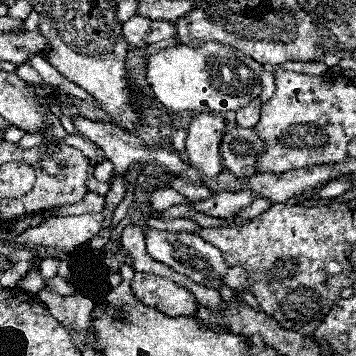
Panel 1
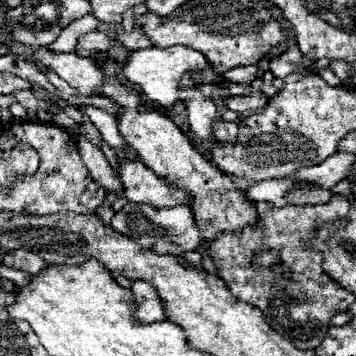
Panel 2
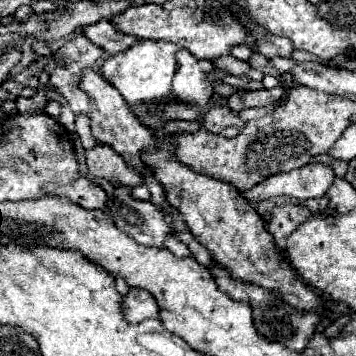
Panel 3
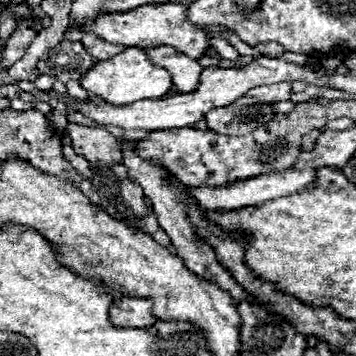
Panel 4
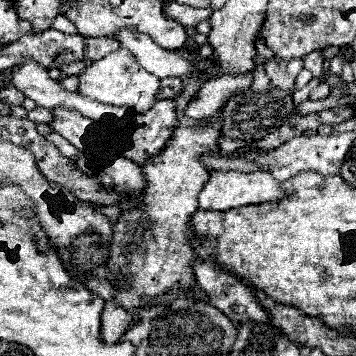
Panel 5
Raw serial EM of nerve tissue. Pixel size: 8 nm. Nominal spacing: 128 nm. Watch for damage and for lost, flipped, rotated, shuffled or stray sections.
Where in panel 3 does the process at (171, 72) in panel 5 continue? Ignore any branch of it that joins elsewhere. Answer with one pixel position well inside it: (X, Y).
(189, 84)

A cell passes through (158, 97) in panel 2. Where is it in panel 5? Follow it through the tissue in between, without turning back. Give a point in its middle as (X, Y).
(117, 81)

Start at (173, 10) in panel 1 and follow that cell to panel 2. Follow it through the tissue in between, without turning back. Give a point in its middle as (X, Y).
(107, 3)

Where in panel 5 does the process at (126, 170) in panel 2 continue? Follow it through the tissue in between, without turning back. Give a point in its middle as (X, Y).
(78, 129)

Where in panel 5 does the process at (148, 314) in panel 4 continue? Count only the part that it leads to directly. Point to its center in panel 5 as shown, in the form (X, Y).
(115, 321)

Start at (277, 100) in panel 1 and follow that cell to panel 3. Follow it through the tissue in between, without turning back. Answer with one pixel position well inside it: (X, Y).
(285, 141)

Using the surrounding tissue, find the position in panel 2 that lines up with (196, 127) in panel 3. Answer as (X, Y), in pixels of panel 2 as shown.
(196, 125)

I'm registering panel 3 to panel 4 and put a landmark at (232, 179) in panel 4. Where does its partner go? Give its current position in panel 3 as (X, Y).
(231, 183)

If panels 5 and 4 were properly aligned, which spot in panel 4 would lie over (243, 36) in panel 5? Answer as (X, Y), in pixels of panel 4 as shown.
(245, 37)

